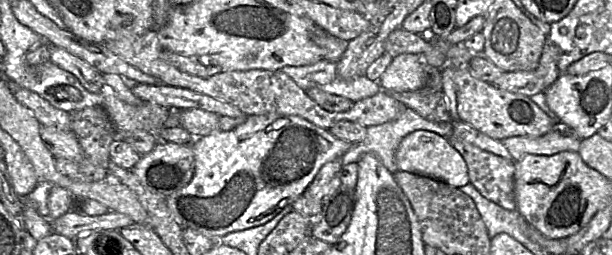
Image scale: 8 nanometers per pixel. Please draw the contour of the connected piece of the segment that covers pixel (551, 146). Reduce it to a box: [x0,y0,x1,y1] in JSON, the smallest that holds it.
[502,121,581,162]

